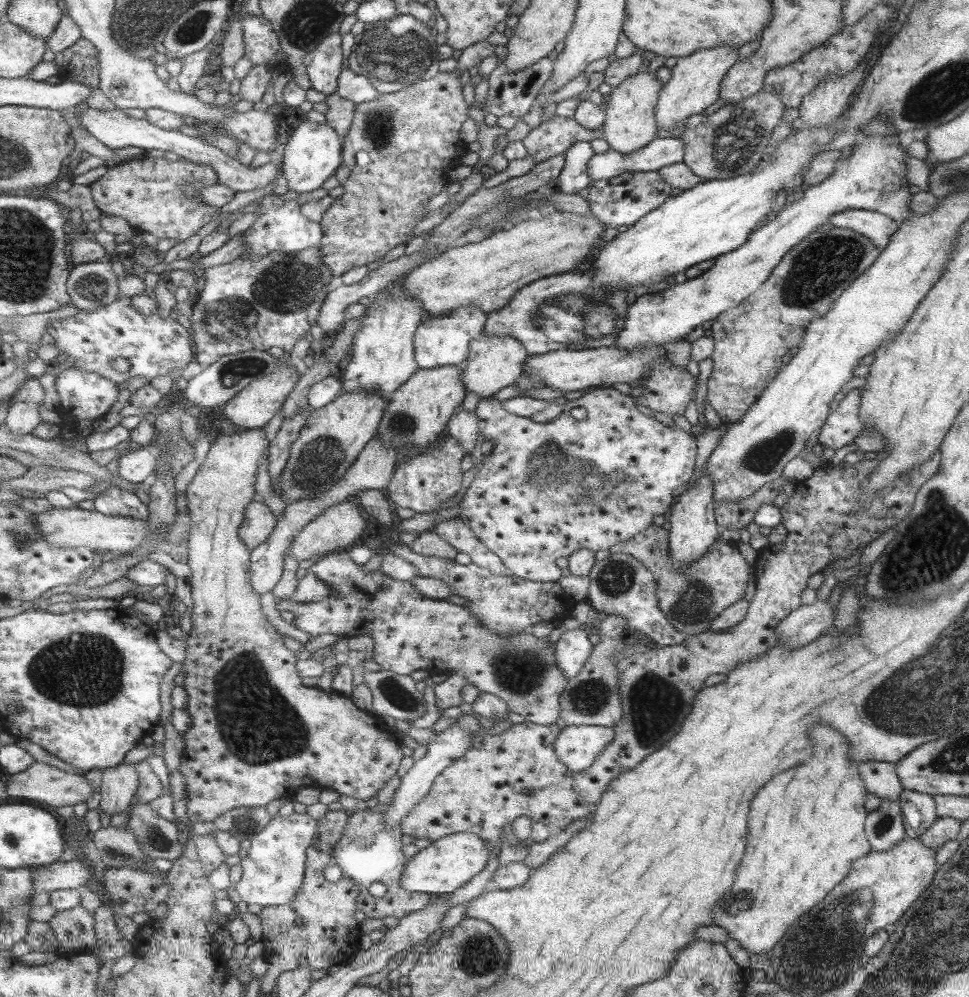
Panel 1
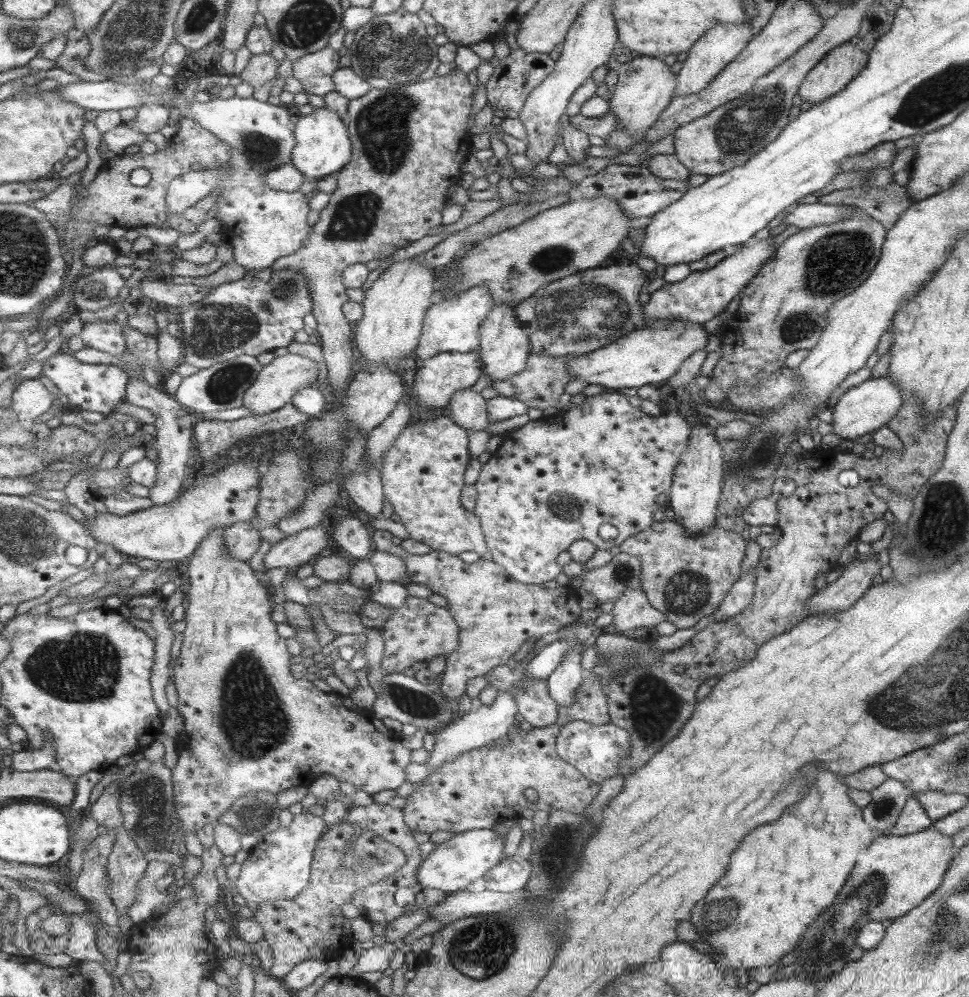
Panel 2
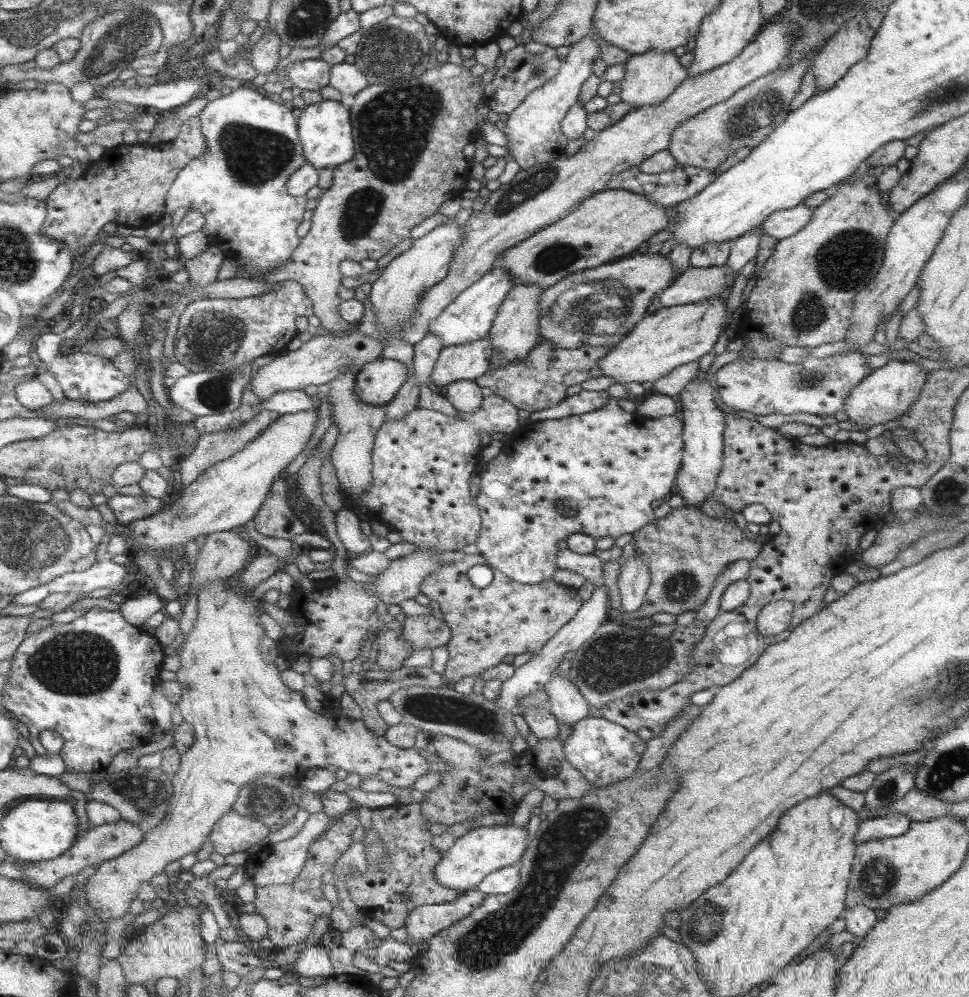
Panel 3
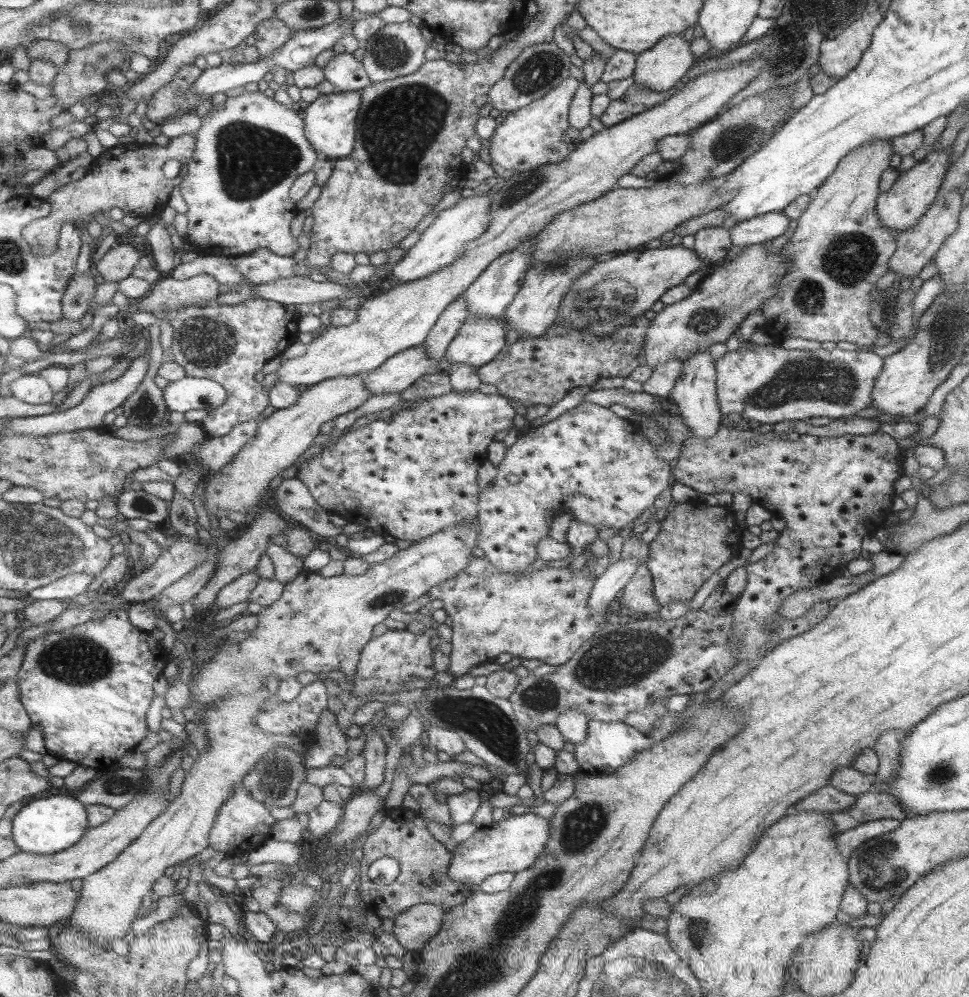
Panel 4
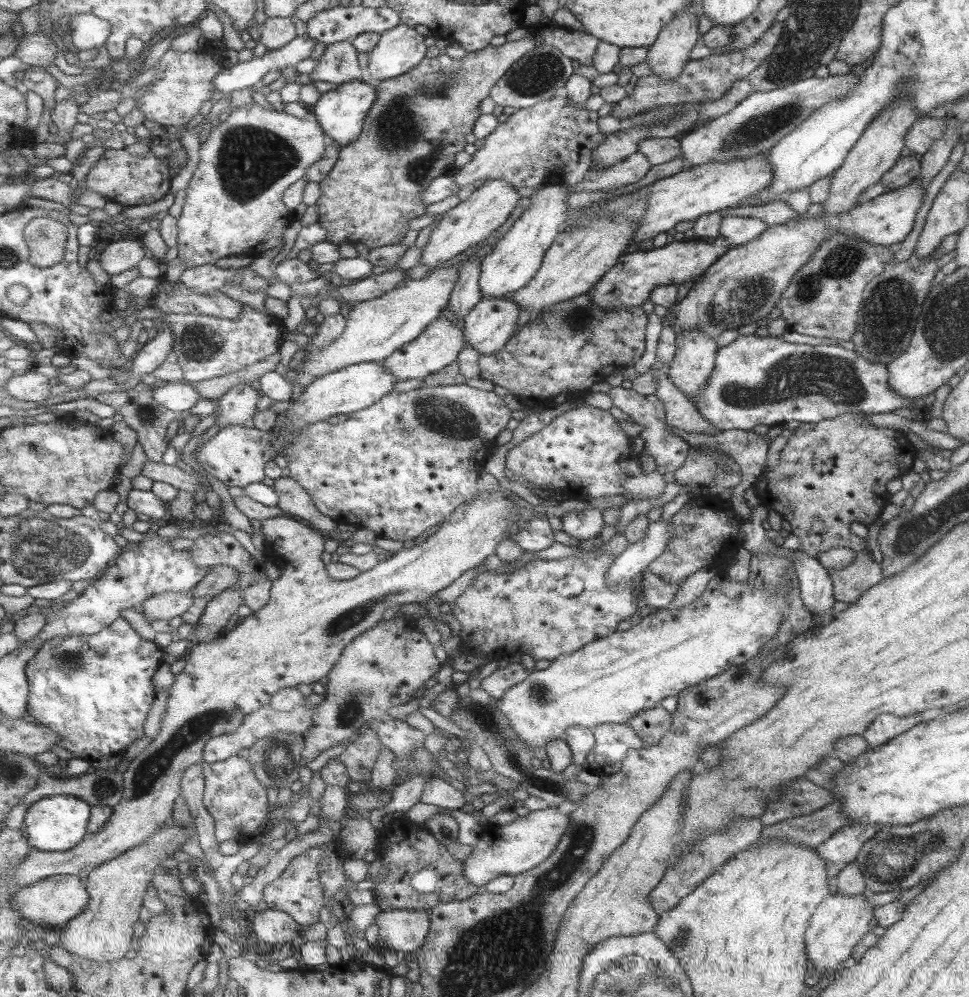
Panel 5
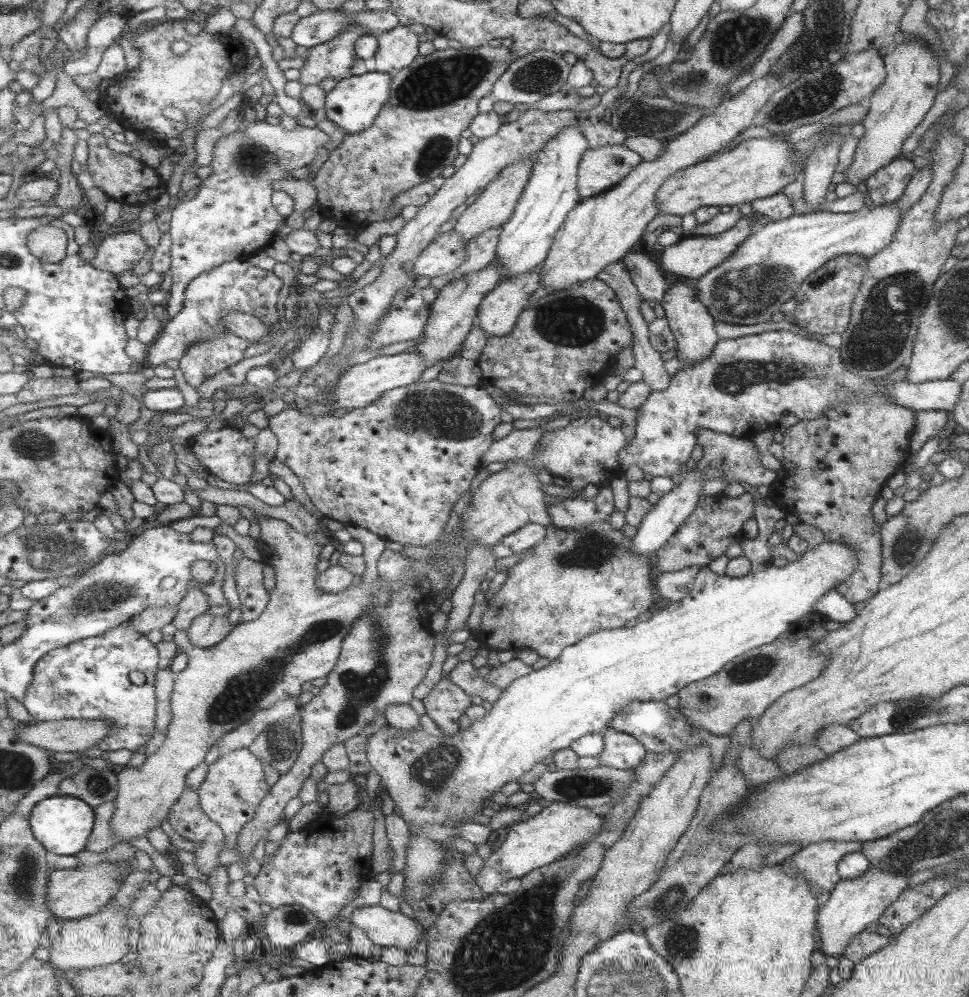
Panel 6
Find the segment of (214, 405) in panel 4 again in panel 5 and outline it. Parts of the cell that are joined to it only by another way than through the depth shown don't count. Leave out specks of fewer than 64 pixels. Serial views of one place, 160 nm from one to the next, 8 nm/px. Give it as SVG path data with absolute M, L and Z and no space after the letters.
M167 383L154 390L154 399L176 413L193 408L199 402L199 394L195 388L186 383Z

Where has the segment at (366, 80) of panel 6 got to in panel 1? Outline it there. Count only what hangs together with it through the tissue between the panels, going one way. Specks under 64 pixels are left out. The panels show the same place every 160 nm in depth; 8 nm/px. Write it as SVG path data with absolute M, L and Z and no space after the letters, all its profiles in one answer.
M303 118L281 152L283 154L281 167L287 185L291 188L291 195L308 194L311 190L321 188L343 164L344 140L328 122L319 124Z

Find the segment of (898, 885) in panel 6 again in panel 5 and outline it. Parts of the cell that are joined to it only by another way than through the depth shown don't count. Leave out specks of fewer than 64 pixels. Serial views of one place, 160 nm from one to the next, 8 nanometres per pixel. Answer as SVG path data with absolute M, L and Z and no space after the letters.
M833 891L832 895L817 905L817 912L812 914L808 929L804 932L804 943L808 946L809 962L819 980L828 978L831 969L839 967L850 958L853 946L870 931L867 924L875 916L872 913L874 906L867 903L866 899L870 894L872 893L866 891L864 894L848 897Z

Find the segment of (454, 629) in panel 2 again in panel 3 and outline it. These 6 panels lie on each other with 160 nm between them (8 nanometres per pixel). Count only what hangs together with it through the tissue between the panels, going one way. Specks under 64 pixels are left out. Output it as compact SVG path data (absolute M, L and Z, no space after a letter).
M435 616L407 617L399 629L401 638L407 639L415 651L448 645L453 639L452 628L445 620L437 620Z

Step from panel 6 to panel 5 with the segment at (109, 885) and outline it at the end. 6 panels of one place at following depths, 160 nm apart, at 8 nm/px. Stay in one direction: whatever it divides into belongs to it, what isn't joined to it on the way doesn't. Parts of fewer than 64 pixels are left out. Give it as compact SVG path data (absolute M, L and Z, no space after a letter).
M76 874L53 875L35 882L31 886L21 887L16 892L12 905L34 924L42 924L43 928L58 926L63 928L68 922L83 914L90 903L91 895L83 880Z

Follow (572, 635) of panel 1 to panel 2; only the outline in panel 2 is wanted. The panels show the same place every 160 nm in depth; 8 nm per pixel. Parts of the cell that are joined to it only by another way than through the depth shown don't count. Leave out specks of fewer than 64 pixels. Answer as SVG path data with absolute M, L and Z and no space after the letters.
M583 643L574 644L568 656L557 667L557 670L546 680L549 694L561 706L573 706L577 700L577 693L587 673L581 667L581 653L586 646Z

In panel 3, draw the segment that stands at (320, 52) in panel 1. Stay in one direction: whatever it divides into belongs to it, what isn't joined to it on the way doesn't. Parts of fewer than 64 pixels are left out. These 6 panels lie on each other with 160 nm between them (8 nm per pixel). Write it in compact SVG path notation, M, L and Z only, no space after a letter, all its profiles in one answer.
M313 59L295 61L287 66L286 73L289 80L301 91L321 91L331 84L333 66L323 60Z

